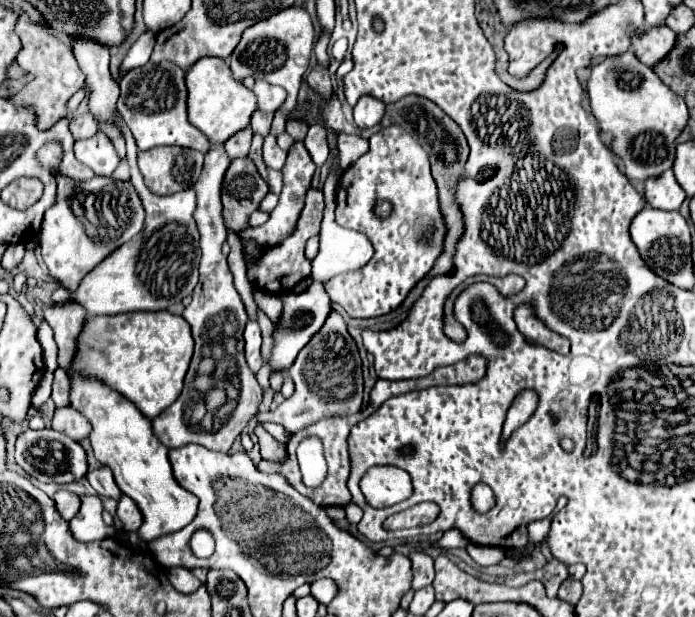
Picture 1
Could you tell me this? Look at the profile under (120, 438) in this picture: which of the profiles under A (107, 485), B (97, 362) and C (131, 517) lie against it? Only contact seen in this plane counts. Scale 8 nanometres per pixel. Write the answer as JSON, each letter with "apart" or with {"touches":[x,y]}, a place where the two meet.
{"A":{"touches":[113,477]},"B":{"touches":[113,389]},"C":{"touches":[137,507]}}

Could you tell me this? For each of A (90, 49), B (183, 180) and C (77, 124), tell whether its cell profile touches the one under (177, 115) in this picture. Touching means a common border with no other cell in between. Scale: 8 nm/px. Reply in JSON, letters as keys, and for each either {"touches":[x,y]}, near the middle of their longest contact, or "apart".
{"A":{"touches":[118,96]},"B":{"touches":[174,145]},"C":"apart"}

